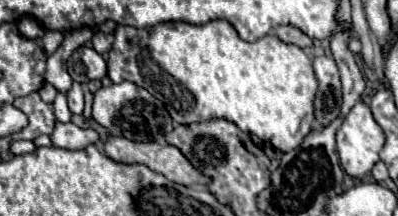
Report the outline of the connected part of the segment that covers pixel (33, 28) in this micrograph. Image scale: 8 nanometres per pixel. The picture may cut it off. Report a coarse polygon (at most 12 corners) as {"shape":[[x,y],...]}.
{"shape":[[23,17],[17,23],[19,33],[27,39],[37,39],[41,33],[31,17]]}

